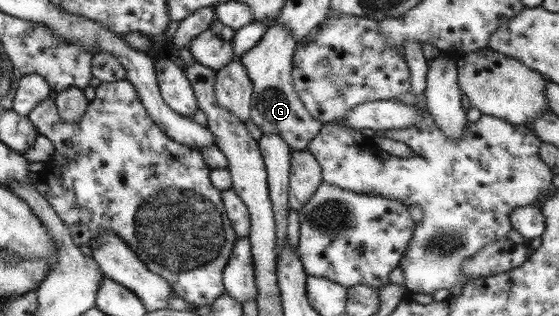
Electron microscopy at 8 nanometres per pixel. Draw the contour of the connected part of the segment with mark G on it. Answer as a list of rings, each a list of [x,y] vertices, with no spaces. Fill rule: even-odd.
[[[275,23],[266,29],[261,40],[253,48],[237,58],[252,85],[252,102],[249,106],[251,122],[262,133],[276,133],[279,139],[287,144],[290,152],[306,150],[307,144],[323,126],[309,117],[303,103],[293,91],[292,56],[297,44],[286,28]]]

